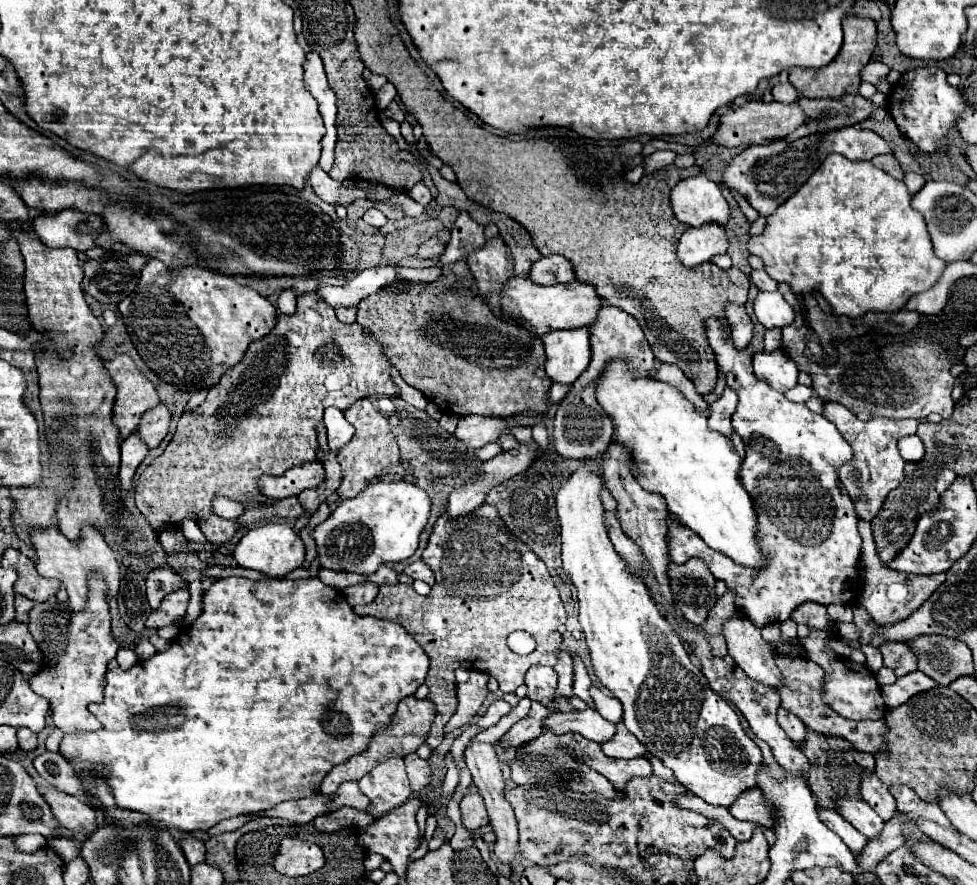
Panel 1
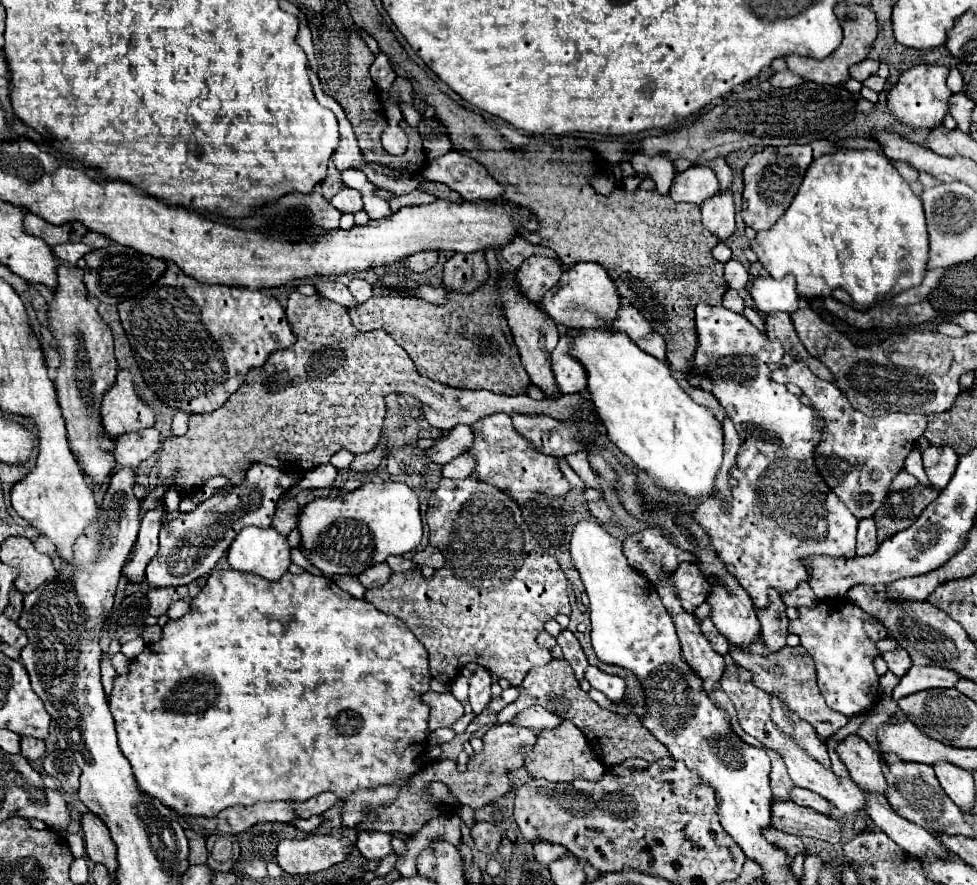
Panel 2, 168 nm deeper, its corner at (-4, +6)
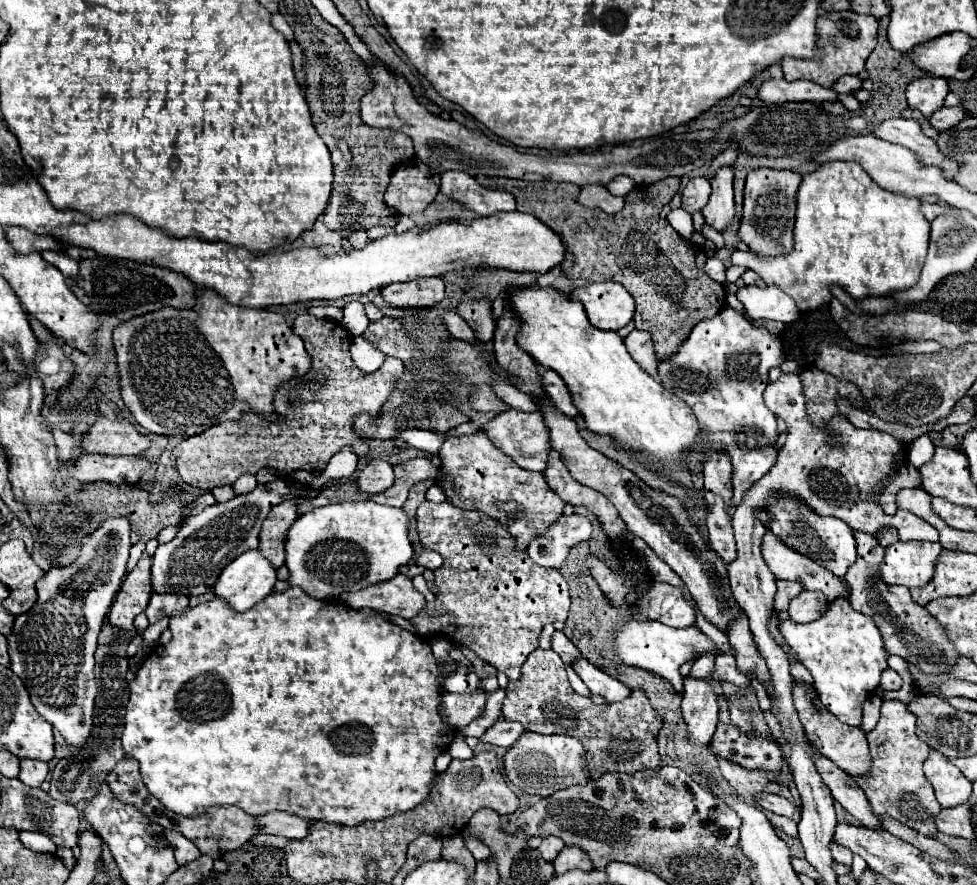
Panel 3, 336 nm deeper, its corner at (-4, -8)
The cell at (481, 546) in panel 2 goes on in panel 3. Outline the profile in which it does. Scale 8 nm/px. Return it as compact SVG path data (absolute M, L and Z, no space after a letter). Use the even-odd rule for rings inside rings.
M423 502L423 504L417 508L417 532L419 532L419 538L421 538L421 542L423 542L423 546L425 546L427 550L435 550L435 552L439 552L439 554L443 556L443 566L441 566L439 570L435 570L435 590L437 590L437 592L435 592L435 610L437 610L437 614L431 616L431 614L427 612L427 606L425 606L417 616L413 616L409 622L415 626L415 634L417 634L419 638L429 640L429 638L433 638L433 636L437 636L437 634L441 632L441 638L451 640L451 644L455 644L455 646L465 646L465 648L469 648L469 650L475 652L483 662L495 666L499 672L505 672L511 682L517 682L517 680L521 678L521 664L525 662L525 658L529 656L529 652L533 652L533 650L539 646L541 628L543 628L545 624L549 624L549 622L557 622L557 620L559 620L559 622L565 622L565 620L567 620L571 600L569 600L569 590L567 590L565 578L561 576L559 570L543 568L543 566L539 566L537 562L533 562L533 560L529 558L527 550L519 550L519 548L517 548L515 538L509 534L507 526L501 524L501 522L497 522L495 518L487 516L487 514L481 512L481 510L457 508L457 506L453 506L451 502L441 502L441 504Z

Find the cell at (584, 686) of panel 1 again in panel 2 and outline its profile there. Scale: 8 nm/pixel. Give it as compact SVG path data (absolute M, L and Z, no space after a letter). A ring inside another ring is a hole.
M561 630L561 634L557 636L557 642L563 650L563 658L573 666L575 670L575 678L581 682L583 680L583 670L587 668L587 658L583 654L583 648L579 644L579 640L573 636L571 630Z

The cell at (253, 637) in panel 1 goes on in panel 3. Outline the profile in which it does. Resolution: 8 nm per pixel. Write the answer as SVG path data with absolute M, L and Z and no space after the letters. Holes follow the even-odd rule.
M297 586L285 592L269 594L263 602L255 604L247 612L237 612L223 598L215 596L173 616L169 630L173 634L171 642L165 646L155 646L147 654L129 686L131 696L125 708L127 712L121 736L125 756L139 762L143 784L167 810L185 818L195 818L207 814L213 806L237 806L251 816L283 810L311 818L315 822L325 820L357 826L363 820L383 820L393 814L413 810L429 794L431 778L435 776L433 762L455 738L455 730L441 720L437 710L441 702L441 694L437 692L441 668L437 666L429 642L393 622L383 620L381 616L365 616L345 604L313 598Z

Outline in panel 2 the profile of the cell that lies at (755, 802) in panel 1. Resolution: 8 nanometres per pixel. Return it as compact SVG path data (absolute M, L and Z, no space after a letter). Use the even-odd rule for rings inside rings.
M791 800L773 802L771 826L787 834L811 836L829 844L837 844L841 840L841 824L835 818L823 816L813 808L797 806Z

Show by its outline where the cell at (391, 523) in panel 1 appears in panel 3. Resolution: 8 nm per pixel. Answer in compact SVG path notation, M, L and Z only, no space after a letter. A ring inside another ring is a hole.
M357 500L331 504L327 508L315 508L295 520L291 532L287 532L287 562L291 586L303 588L307 594L319 600L337 598L343 592L357 592L375 582L385 582L397 574L397 568L413 558L415 550L409 540L409 516L403 508L391 508L373 500Z

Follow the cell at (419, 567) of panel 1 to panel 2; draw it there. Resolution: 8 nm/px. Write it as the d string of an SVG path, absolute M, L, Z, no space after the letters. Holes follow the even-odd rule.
M427 546L425 550L421 550L421 552L415 554L415 562L417 562L419 566L427 564L427 566L433 566L433 568L441 568L441 566L445 564L445 558L443 558L443 554L441 554L437 548Z

